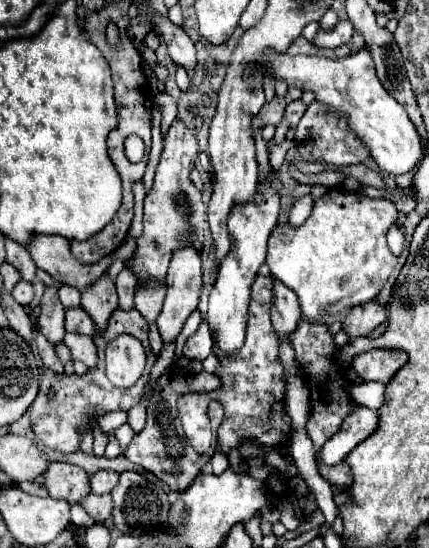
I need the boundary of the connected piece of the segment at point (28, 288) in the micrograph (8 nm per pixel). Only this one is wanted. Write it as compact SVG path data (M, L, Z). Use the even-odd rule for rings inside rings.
M18 282L16 286L14 286L14 290L12 290L12 296L14 296L14 300L18 302L18 304L22 304L22 306L28 306L30 302L32 302L32 298L34 298L34 292L32 292L32 284L30 282Z

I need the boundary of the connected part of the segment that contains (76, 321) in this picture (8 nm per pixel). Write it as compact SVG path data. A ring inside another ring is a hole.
M82 306L68 308L66 310L66 332L78 332L78 334L94 334L94 320L82 310Z

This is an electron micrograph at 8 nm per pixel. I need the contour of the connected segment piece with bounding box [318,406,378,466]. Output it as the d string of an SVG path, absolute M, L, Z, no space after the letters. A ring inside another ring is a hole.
M356 406L354 412L350 412L350 416L344 418L340 430L320 448L318 460L328 466L342 462L354 450L354 446L358 446L366 436L370 436L370 432L376 430L376 426L378 426L376 410Z

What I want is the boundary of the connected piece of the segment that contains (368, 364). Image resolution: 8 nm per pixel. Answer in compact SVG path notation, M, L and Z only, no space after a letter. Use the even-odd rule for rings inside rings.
M368 350L352 358L352 370L362 380L376 380L386 384L406 360L408 356L400 350Z

